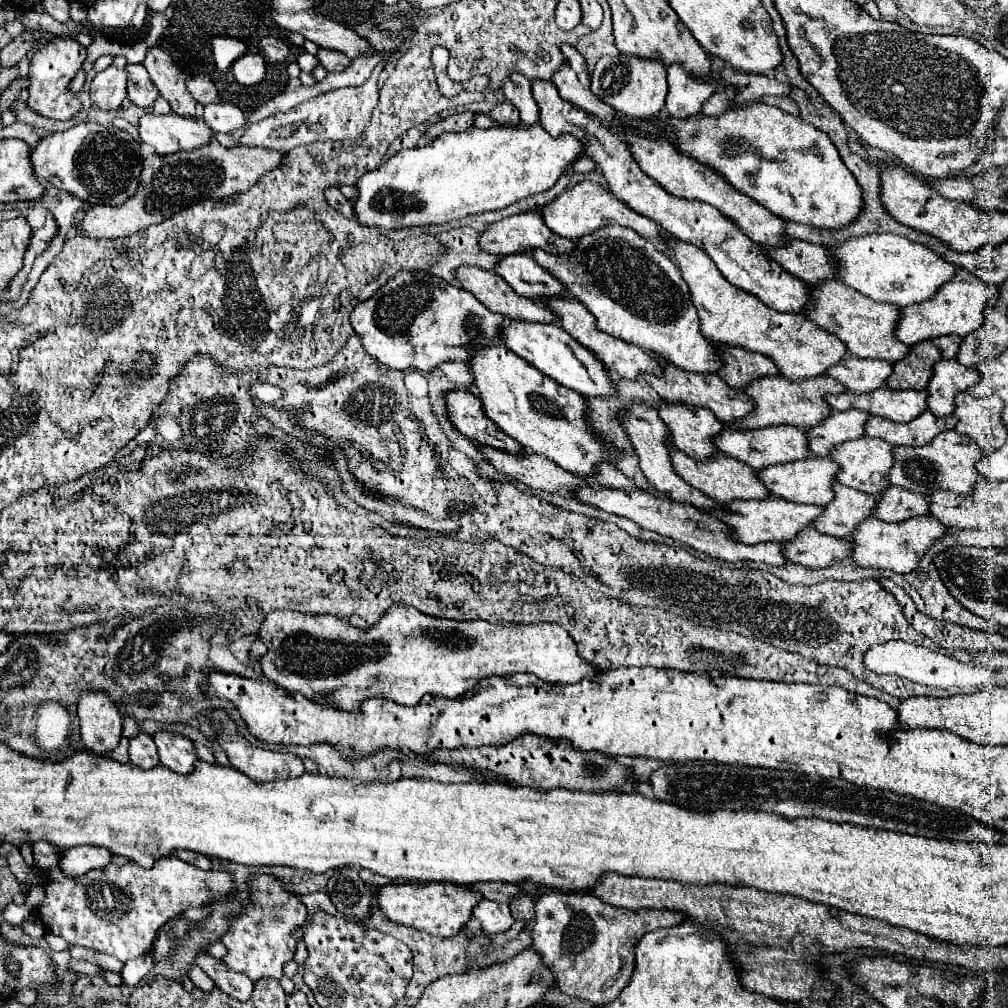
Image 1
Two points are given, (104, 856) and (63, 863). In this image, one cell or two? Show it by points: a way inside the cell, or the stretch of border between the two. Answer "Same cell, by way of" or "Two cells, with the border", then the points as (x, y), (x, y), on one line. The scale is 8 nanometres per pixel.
Same cell, by way of (103, 858)

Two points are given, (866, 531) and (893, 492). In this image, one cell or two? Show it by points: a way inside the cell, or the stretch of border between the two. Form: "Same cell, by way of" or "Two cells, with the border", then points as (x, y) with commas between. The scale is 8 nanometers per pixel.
Two cells, with the border (872, 516), (877, 517), (882, 521), (887, 521), (888, 523), (900, 523), (900, 521), (905, 521), (906, 519), (912, 517), (919, 517), (928, 514)

